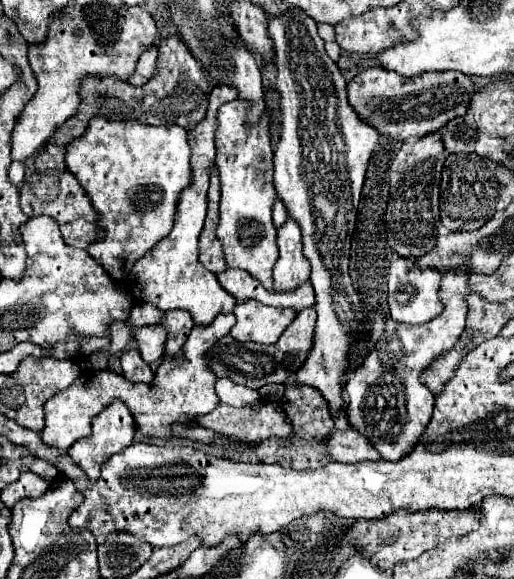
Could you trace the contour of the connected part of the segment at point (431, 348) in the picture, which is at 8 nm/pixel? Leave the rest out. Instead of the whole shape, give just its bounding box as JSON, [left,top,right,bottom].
[345,266,471,460]

